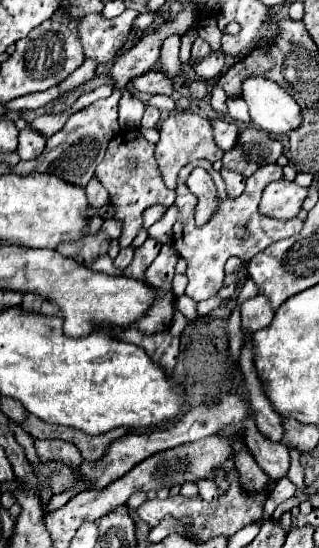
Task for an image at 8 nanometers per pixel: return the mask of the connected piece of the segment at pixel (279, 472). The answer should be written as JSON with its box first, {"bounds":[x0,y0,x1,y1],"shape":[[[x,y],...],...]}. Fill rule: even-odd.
{"bounds":[245,419,289,481],"shape":[[[249,419],[245,421],[245,445],[253,453],[257,465],[263,469],[263,473],[277,481],[287,475],[289,471],[289,449],[279,443],[267,441],[255,427],[255,423]]]}

